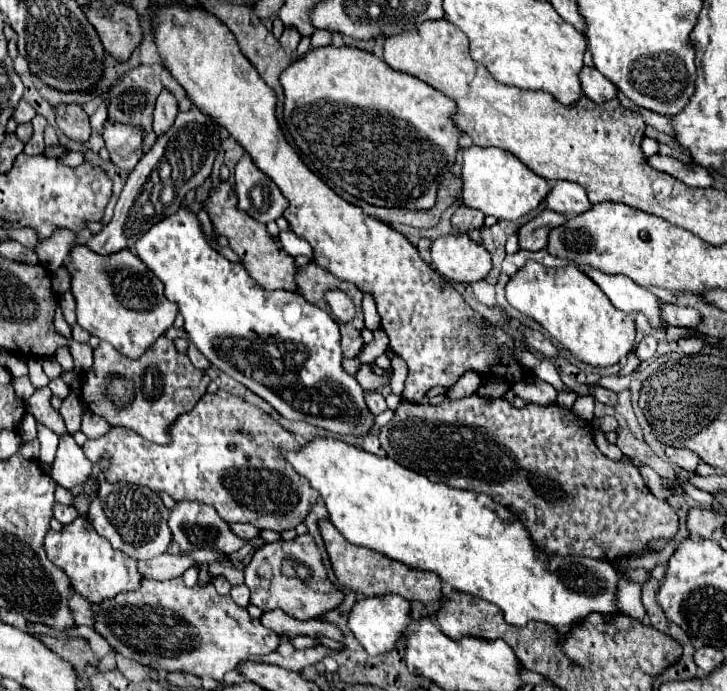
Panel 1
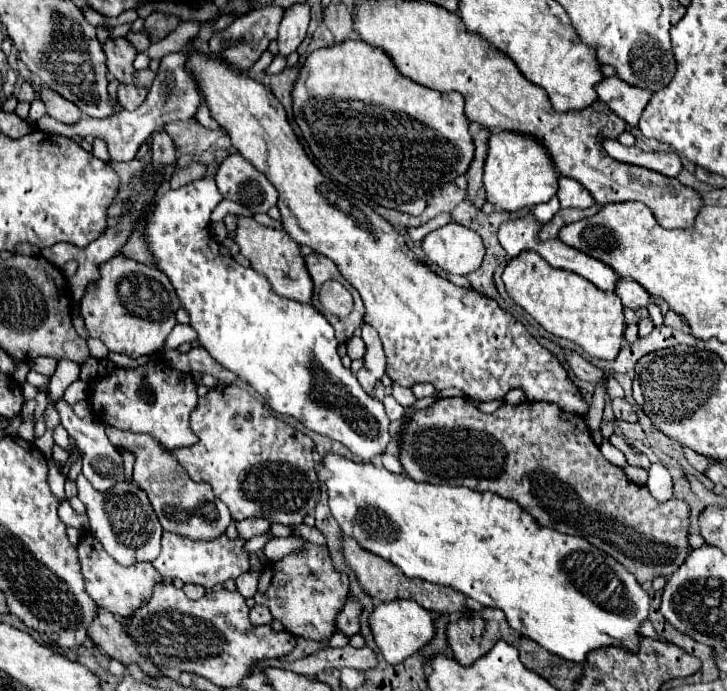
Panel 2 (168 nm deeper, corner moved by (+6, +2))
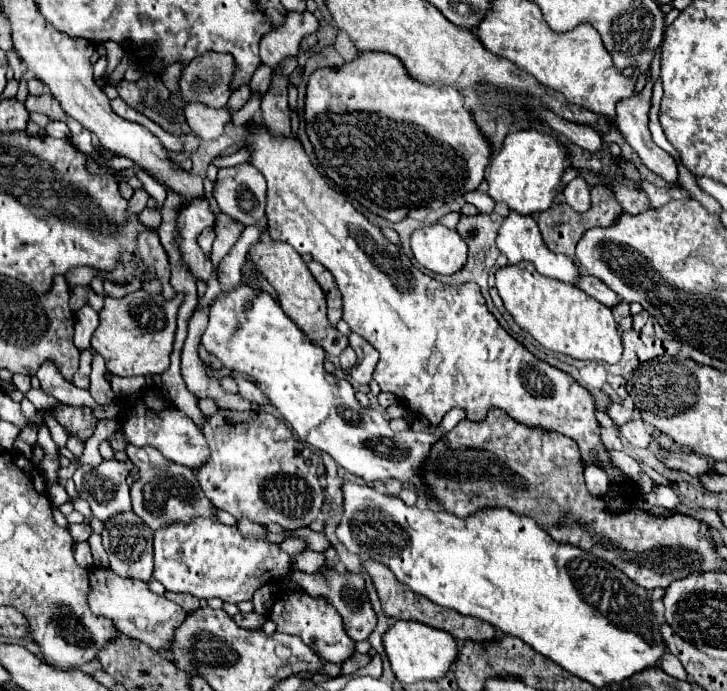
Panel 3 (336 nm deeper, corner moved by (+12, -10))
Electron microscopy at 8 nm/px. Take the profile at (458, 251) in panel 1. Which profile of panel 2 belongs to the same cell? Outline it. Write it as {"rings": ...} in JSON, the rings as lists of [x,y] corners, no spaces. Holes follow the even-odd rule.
{"rings":[[[450,222],[422,240],[426,256],[448,274],[470,274],[484,258],[482,238],[456,222]]]}

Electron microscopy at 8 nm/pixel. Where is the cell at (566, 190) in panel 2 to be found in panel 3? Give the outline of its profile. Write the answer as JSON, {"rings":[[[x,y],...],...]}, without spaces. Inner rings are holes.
{"rings":[[[576,176],[566,188],[564,188],[564,200],[570,204],[576,212],[584,212],[590,208],[590,188],[584,182],[582,176]]]}

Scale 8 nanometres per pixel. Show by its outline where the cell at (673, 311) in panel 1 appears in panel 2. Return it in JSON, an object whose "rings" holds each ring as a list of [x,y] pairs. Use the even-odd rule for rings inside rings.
{"rings":[[[618,280],[618,292],[616,296],[622,300],[624,306],[628,308],[642,308],[642,306],[648,306],[652,302],[652,296],[634,280]]]}

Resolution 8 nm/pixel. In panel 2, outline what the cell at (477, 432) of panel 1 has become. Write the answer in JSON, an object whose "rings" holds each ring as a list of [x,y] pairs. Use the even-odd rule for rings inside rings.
{"rings":[[[444,398],[434,402],[426,410],[414,410],[408,422],[400,462],[406,474],[416,482],[466,486],[472,490],[488,490],[498,496],[516,500],[528,514],[542,526],[554,526],[558,532],[586,538],[596,548],[614,556],[624,568],[628,568],[640,584],[658,576],[670,578],[678,566],[684,564],[688,552],[688,528],[690,508],[684,500],[656,502],[646,486],[628,482],[622,468],[610,464],[600,448],[594,444],[590,430],[582,416],[566,414],[550,402],[520,402],[504,404],[492,414],[482,414],[476,404],[464,398]]]}

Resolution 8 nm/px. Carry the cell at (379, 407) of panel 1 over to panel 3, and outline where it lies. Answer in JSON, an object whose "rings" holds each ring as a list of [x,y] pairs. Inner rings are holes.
{"rings":[[[354,332],[348,336],[350,340],[350,346],[354,348],[356,356],[358,356],[358,362],[356,366],[350,370],[350,376],[358,382],[358,384],[368,384],[372,380],[372,374],[374,374],[374,368],[378,364],[378,352],[362,340],[362,336],[356,336]]]}

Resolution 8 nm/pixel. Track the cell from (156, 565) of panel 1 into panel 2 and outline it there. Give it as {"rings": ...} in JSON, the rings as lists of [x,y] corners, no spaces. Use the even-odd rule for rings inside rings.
{"rings":[[[164,532],[162,534],[162,552],[160,556],[152,562],[154,568],[164,576],[164,578],[180,578],[182,582],[192,582],[200,584],[206,590],[220,586],[226,580],[234,580],[240,574],[250,570],[250,552],[246,552],[246,540],[236,538],[230,540],[226,532],[218,540],[186,540],[186,536],[178,536],[174,532]]]}

